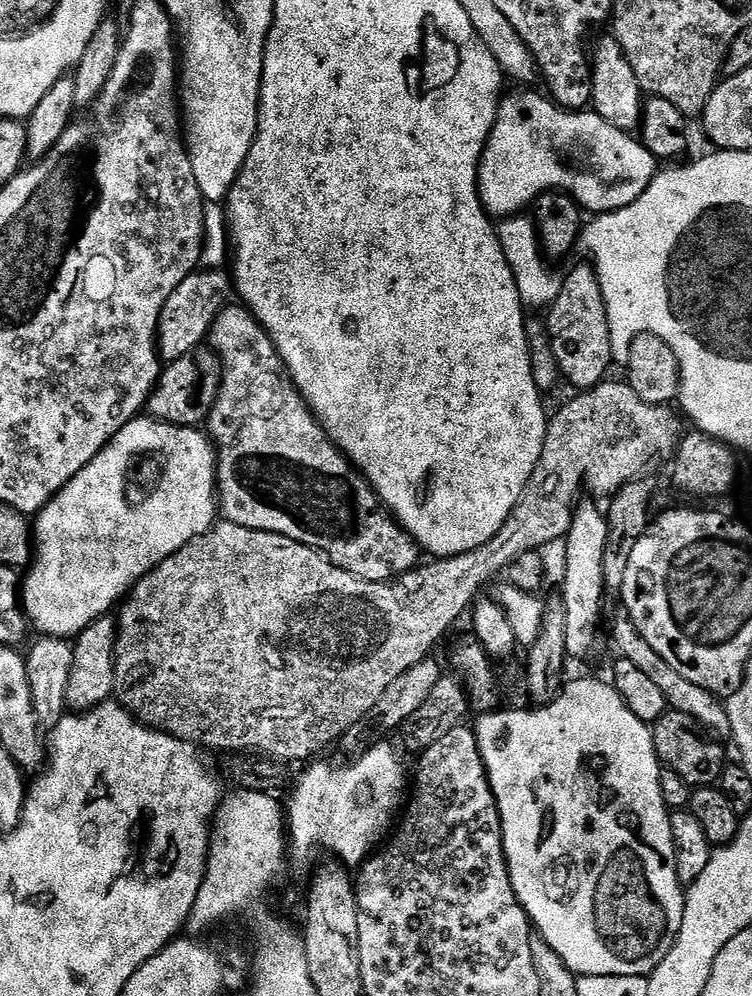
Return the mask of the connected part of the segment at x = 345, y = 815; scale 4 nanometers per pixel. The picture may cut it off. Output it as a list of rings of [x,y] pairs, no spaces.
[[[381,742],[373,744],[367,752],[359,753],[353,760],[356,760],[353,764],[340,765],[309,763],[305,767],[309,768],[301,774],[300,781],[291,785],[292,797],[288,804],[286,800],[286,836],[290,841],[291,859],[293,856],[296,860],[312,860],[319,848],[325,848],[345,865],[359,866],[372,855],[377,846],[385,843],[386,837],[393,831],[392,815],[401,811],[406,800],[404,764],[400,761],[399,754],[388,742]]]

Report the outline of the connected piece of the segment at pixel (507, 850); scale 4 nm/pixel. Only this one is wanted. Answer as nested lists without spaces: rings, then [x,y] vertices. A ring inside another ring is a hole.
[[[572,680],[561,687],[560,695],[552,701],[551,704],[543,706],[531,706],[532,708],[516,708],[513,712],[500,712],[501,710],[493,710],[479,717],[480,721],[474,724],[476,741],[478,742],[478,750],[482,754],[482,762],[486,766],[486,774],[488,781],[492,787],[492,793],[496,799],[496,805],[500,811],[500,821],[502,822],[502,834],[504,835],[504,857],[508,863],[508,873],[510,874],[510,882],[514,886],[514,894],[518,898],[518,902],[524,908],[524,912],[528,915],[528,919],[539,936],[553,948],[562,958],[564,965],[575,972],[577,977],[581,976],[648,976],[658,966],[658,962],[662,962],[662,958],[666,958],[666,954],[670,950],[670,946],[674,946],[674,942],[678,938],[678,930],[682,926],[682,914],[684,913],[684,893],[678,874],[676,873],[676,859],[674,858],[674,838],[670,830],[670,809],[664,804],[662,798],[662,790],[660,789],[660,770],[661,762],[656,756],[654,750],[654,742],[652,741],[652,730],[649,725],[644,724],[638,719],[631,710],[626,706],[626,702],[622,702],[622,698],[612,687],[611,683],[600,680]]]

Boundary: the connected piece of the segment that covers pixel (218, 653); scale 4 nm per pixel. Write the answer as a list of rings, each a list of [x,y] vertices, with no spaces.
[[[613,378],[605,379],[603,384],[576,394],[573,400],[568,400],[556,413],[551,413],[546,430],[546,438],[542,442],[542,454],[538,458],[538,466],[534,466],[534,474],[530,474],[530,482],[526,482],[526,490],[522,490],[522,498],[518,498],[518,506],[506,518],[502,530],[486,542],[486,546],[478,546],[478,550],[470,550],[466,554],[458,554],[447,558],[436,558],[432,564],[421,563],[419,567],[410,572],[403,572],[395,580],[387,582],[370,582],[342,570],[337,564],[329,562],[327,556],[316,549],[306,546],[297,540],[286,538],[282,534],[273,532],[259,532],[246,526],[238,526],[234,522],[221,519],[213,524],[212,528],[201,536],[196,536],[182,550],[178,550],[170,558],[150,569],[138,583],[132,585],[131,592],[124,597],[119,605],[118,623],[116,626],[116,692],[118,702],[123,708],[131,712],[142,724],[149,728],[156,728],[160,732],[169,732],[174,738],[185,740],[201,749],[217,748],[227,754],[240,754],[245,750],[255,750],[268,758],[275,758],[281,762],[288,760],[311,761],[323,748],[339,741],[366,714],[370,714],[374,702],[382,698],[382,694],[390,685],[410,666],[429,659],[433,655],[432,647],[451,630],[460,615],[471,609],[474,601],[481,595],[480,588],[490,583],[496,575],[503,573],[514,562],[514,558],[527,552],[540,552],[547,544],[563,541],[570,530],[572,515],[578,501],[581,499],[580,484],[589,488],[591,495],[596,498],[611,497],[622,485],[632,480],[641,479],[651,464],[659,460],[671,461],[676,454],[676,447],[680,444],[682,427],[681,417],[675,407],[666,404],[647,404],[634,394],[634,390],[626,382],[620,384]]]

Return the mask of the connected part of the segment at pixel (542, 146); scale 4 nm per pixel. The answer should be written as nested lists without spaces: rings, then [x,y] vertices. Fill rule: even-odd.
[[[516,90],[520,92],[512,92],[503,97],[500,102],[500,109],[496,112],[496,121],[492,127],[492,133],[488,135],[486,146],[480,155],[480,167],[476,169],[476,186],[480,189],[480,201],[484,204],[484,211],[492,218],[507,218],[523,213],[524,207],[535,205],[537,198],[542,192],[566,192],[569,196],[580,203],[581,209],[588,214],[599,214],[602,212],[617,212],[626,206],[630,206],[630,202],[634,202],[638,198],[642,198],[642,194],[646,190],[646,186],[650,186],[650,182],[656,177],[658,171],[658,160],[650,154],[650,150],[635,135],[618,130],[614,126],[610,126],[610,122],[606,122],[597,112],[591,110],[565,110],[557,106],[547,95],[539,96],[538,93],[532,92],[536,90]]]

